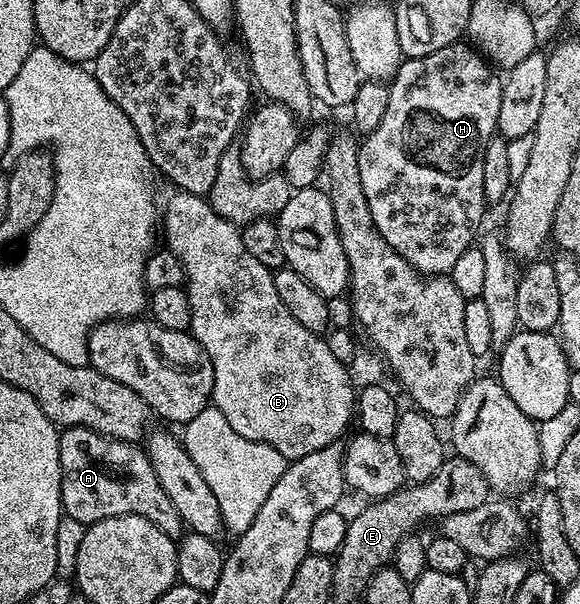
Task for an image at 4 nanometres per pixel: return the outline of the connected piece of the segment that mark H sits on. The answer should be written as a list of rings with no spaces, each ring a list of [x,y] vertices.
[[[456,42],[437,50],[433,54],[425,54],[425,58],[407,58],[397,70],[395,79],[390,81],[388,105],[381,124],[371,133],[362,137],[359,144],[359,165],[361,166],[361,190],[365,190],[365,202],[369,202],[369,214],[373,214],[373,226],[413,266],[425,276],[447,276],[457,263],[457,258],[465,254],[476,243],[475,219],[479,216],[479,207],[484,207],[483,187],[481,186],[481,166],[485,166],[485,146],[497,132],[497,114],[501,114],[501,90],[503,80],[496,69],[470,43]]]

